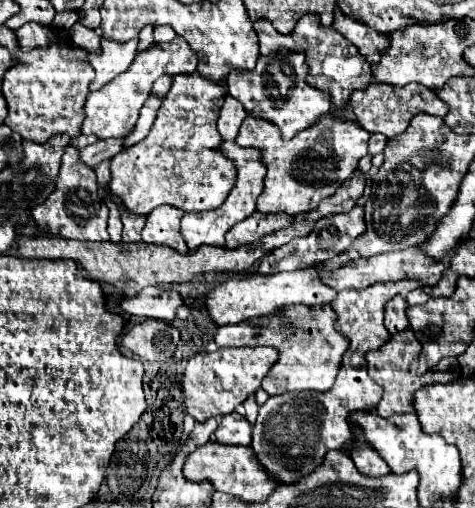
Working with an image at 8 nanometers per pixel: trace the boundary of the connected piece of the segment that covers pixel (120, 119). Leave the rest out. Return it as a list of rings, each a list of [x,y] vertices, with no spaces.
[[[176,36],[172,42],[162,44],[162,46],[152,44],[152,48],[142,52],[132,62],[130,70],[126,70],[124,74],[120,74],[118,78],[108,82],[104,88],[100,88],[100,92],[88,94],[86,118],[82,122],[82,134],[94,134],[100,140],[104,140],[104,138],[126,138],[134,130],[134,124],[138,120],[138,112],[140,112],[144,100],[148,98],[154,80],[162,74],[168,74],[168,76],[192,74],[196,70],[196,64],[198,64],[196,52],[180,36]]]

